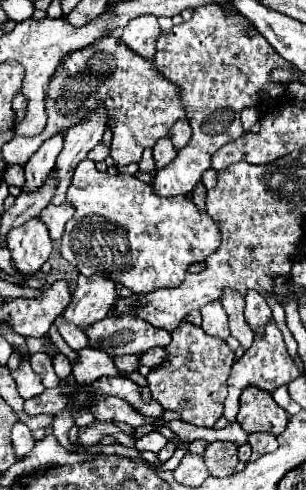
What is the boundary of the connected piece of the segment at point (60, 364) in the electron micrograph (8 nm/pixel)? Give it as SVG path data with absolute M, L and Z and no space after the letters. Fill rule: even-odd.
M59 354L59 356L53 358L53 366L55 366L55 372L57 372L57 376L61 380L66 379L71 374L71 363L63 354Z

